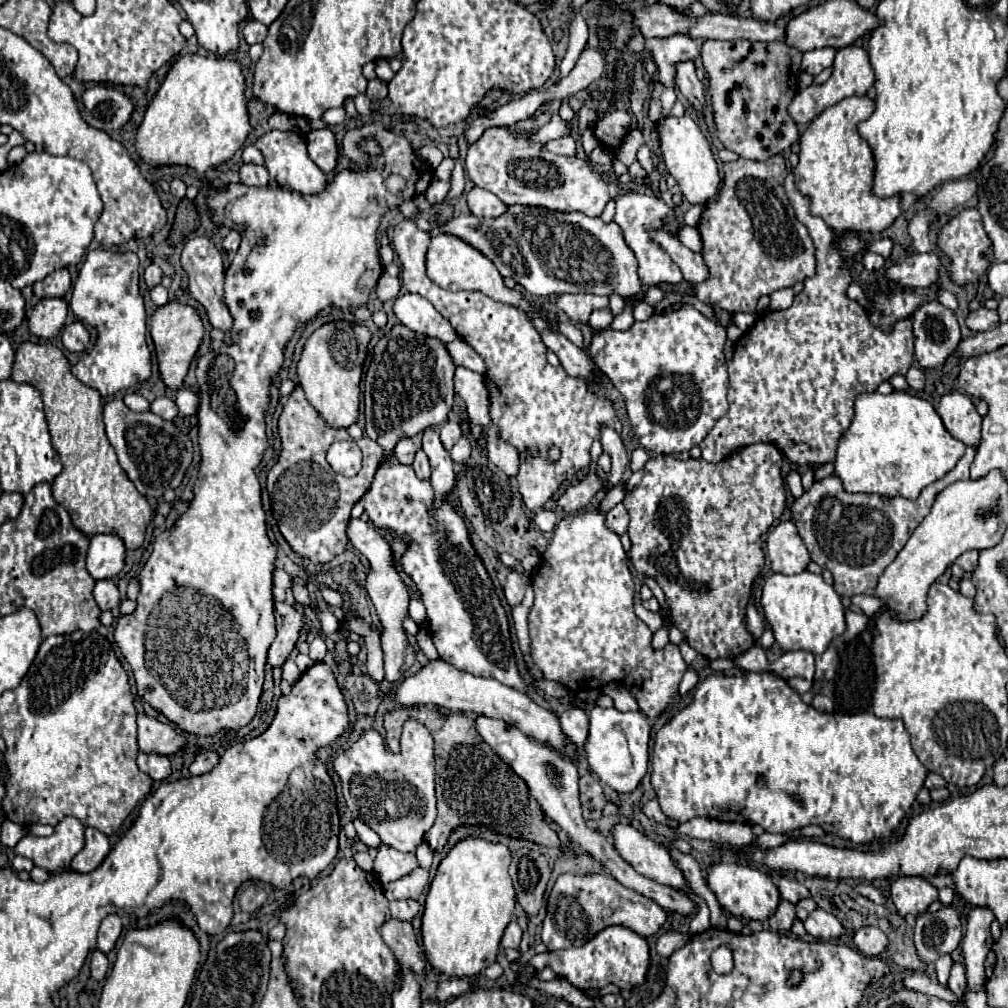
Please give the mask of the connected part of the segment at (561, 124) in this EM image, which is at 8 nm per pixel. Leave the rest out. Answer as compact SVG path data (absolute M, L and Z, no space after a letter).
M552 114L550 122L546 126L542 126L538 132L534 132L532 140L536 142L550 142L550 140L558 140L562 136L570 136L572 128L566 120L560 118L560 114Z

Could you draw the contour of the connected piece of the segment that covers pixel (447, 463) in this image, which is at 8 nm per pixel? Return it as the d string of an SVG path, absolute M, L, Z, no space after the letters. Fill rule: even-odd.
M434 428L424 430L422 434L422 450L426 452L432 468L430 484L434 488L434 508L440 508L448 496L452 494L454 488L454 470L452 470L452 460L450 452L444 448L440 442L440 436L436 434Z

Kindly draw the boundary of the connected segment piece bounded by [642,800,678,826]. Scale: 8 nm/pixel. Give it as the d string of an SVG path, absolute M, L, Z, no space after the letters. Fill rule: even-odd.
M650 800L648 804L644 804L644 806L642 806L642 812L644 812L644 814L650 818L650 820L656 820L656 822L660 822L660 824L678 826L678 822L668 820L668 818L662 814L662 810L660 810L660 806L658 806L658 802L656 802L656 800Z

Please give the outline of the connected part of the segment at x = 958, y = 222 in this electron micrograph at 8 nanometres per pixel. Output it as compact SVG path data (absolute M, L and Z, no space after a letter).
M964 210L960 212L956 218L952 218L940 232L938 236L938 246L942 248L942 252L946 256L952 258L952 270L950 276L956 284L968 284L968 282L976 282L990 266L990 260L994 258L992 252L992 244L990 238L986 236L986 230L982 226L980 220L980 212L978 210Z

